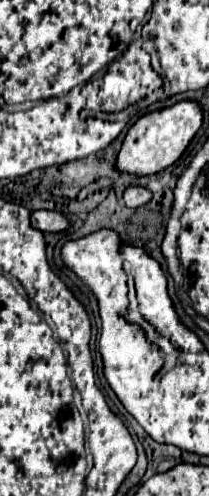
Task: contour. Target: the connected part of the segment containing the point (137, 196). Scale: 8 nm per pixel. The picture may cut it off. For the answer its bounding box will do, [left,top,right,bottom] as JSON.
[124,185,152,207]

